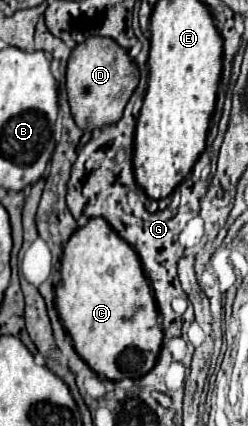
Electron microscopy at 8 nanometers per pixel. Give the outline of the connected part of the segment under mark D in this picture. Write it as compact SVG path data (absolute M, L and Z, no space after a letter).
M99 35L87 37L71 51L65 87L71 113L79 129L93 131L103 125L117 123L137 85L139 85L139 67L115 39Z

